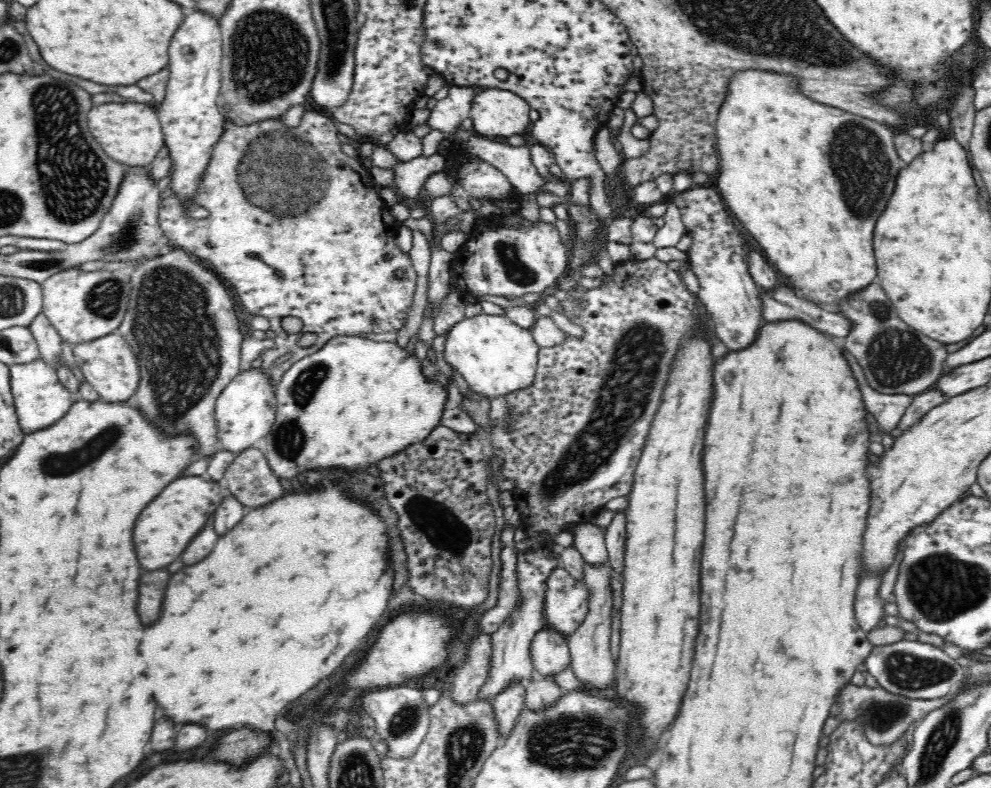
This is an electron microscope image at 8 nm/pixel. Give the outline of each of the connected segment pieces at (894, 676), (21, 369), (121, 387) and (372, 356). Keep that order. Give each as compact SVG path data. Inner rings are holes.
M904 639L894 644L875 646L864 663L882 689L903 698L916 700L944 698L958 690L965 681L965 669L956 659L947 655L946 651L921 641Z
M40 357L26 364L10 364L8 368L19 425L26 435L52 426L70 410L75 397L59 381L56 369L43 358Z
M118 332L107 334L73 346L73 355L78 368L106 402L124 402L136 392L140 382L140 367L134 351Z
M334 336L320 350L310 354L310 356L301 358L295 362L283 375L278 383L274 384L275 398L277 399L277 412L275 423L272 425L270 432L263 438L258 445L263 449L267 461L279 478L294 478L296 474L304 470L316 470L316 468L342 468L346 472L358 472L366 470L366 464L376 464L382 458L398 452L398 448L408 448L414 442L420 442L426 435L429 435L438 425L442 424L444 416L447 415L450 408L448 400L447 387L434 378L428 378L422 372L421 361L412 350L412 344L401 347L397 344L393 336Z

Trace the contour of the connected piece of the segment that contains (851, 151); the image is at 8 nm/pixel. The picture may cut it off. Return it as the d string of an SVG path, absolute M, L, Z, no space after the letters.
M742 70L742 72L734 74L734 80L729 80L728 89L725 102L720 106L715 127L715 134L717 135L715 146L719 154L720 171L716 186L718 186L719 193L724 199L727 210L742 222L742 226L750 232L751 238L756 242L759 250L768 256L770 262L776 264L776 268L784 276L790 276L788 282L791 286L795 286L800 295L807 300L816 302L816 304L834 304L835 302L838 303L840 298L844 298L846 294L866 288L870 282L877 279L874 250L872 250L874 224L876 224L878 216L882 214L882 210L886 208L886 202L894 192L896 176L900 172L900 158L896 156L896 150L894 150L892 130L884 124L870 120L870 118L852 116L850 112L845 110L838 110L838 108L824 106L824 104L810 100L808 96L804 96L798 90L798 80L790 74L784 76L784 74L768 72L768 70Z

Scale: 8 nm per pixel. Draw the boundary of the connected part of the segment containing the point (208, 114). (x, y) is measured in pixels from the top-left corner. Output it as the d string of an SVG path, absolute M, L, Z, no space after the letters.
M188 10L187 17L172 37L168 56L170 56L170 66L168 66L170 78L168 78L166 96L162 106L155 108L162 128L163 145L168 147L168 155L170 155L168 188L171 189L170 196L176 198L183 206L184 215L188 219L200 220L206 218L209 212L202 205L198 205L197 190L212 158L214 145L218 143L223 134L225 122L225 117L220 112L222 37L220 36L219 20L208 13L202 13L202 11Z

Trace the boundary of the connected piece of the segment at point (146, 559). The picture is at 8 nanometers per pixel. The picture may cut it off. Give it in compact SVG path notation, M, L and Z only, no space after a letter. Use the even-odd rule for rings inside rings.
M195 475L178 478L176 482L166 486L166 490L162 490L162 494L154 502L150 502L146 510L142 510L142 516L134 526L134 546L136 546L140 564L148 570L158 570L178 560L178 556L186 550L192 538L206 526L216 506L220 506L220 502L228 495L230 493L223 482L206 480ZM194 490L204 490L204 492L194 496ZM206 494L210 496L208 500L206 500ZM198 506L202 506L202 510L198 510Z

